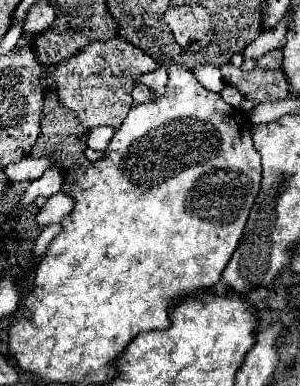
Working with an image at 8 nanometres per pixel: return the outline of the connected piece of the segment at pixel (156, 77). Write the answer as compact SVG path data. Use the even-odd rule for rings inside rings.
M158 66L158 70L146 72L142 76L142 80L138 80L138 82L146 84L154 98L160 98L160 96L164 96L164 90L166 90L166 84L168 84L168 74L166 74L166 70L162 66Z

